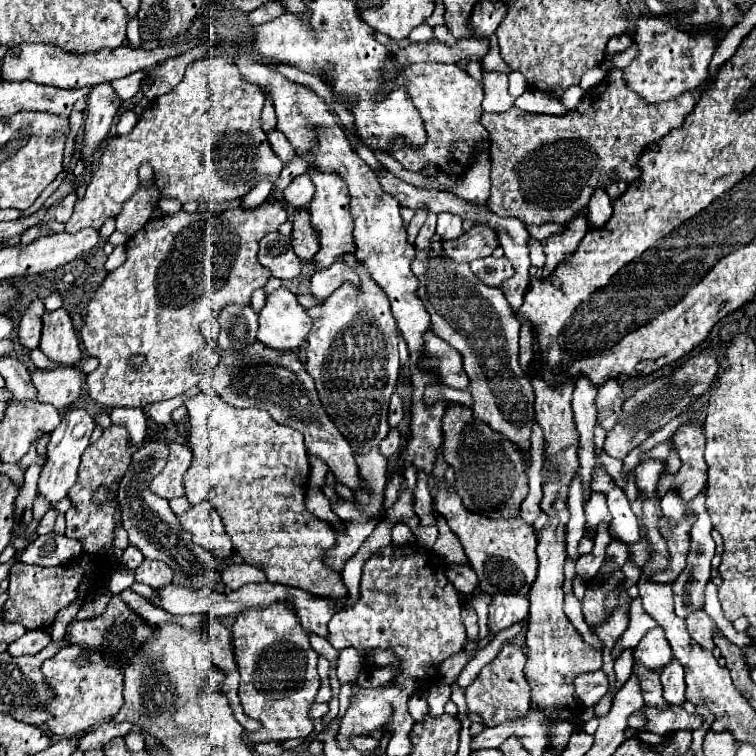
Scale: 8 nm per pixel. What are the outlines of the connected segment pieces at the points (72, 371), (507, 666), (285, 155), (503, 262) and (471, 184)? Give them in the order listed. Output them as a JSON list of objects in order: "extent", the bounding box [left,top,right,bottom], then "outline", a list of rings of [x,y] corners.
[{"extent":[31,368,85,410],"outline":[[[55,368],[49,372],[31,372],[33,384],[37,388],[39,402],[53,404],[57,410],[65,410],[77,402],[83,392],[85,374],[77,368]]]},{"extent":[465,644,529,726],"outline":[[[505,644],[497,658],[489,662],[477,678],[465,688],[465,700],[469,712],[477,712],[483,718],[483,726],[499,726],[503,722],[513,722],[525,718],[529,714],[529,686],[525,682],[523,666],[525,666],[525,652],[515,644]]]},{"extent":[267,128,295,162],"outline":[[[277,128],[269,130],[269,132],[267,132],[267,138],[269,138],[269,142],[271,142],[271,148],[275,150],[275,154],[277,154],[283,162],[287,162],[289,158],[295,156],[295,150],[293,150],[291,144],[287,142],[287,138],[283,138],[283,134],[279,134]]]},{"extent":[471,256,515,286],"outline":[[[493,256],[477,258],[471,262],[471,270],[487,286],[501,286],[505,280],[509,280],[515,274],[511,262],[505,256],[503,258],[493,258]]]},{"extent":[451,152,491,206],"outline":[[[487,152],[479,154],[479,158],[473,160],[471,166],[467,168],[467,176],[465,176],[463,184],[451,188],[451,192],[459,198],[465,198],[465,200],[473,202],[473,204],[483,204],[485,206],[487,196],[489,196],[489,188],[491,188],[489,168],[491,168],[489,154]]]}]

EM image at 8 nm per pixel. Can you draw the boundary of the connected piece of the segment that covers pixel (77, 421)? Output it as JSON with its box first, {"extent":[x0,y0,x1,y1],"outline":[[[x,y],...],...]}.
{"extent":[37,408,95,508],"outline":[[[69,408],[61,424],[51,432],[51,442],[47,446],[47,466],[43,468],[37,484],[37,494],[43,496],[51,508],[55,508],[57,502],[67,498],[67,490],[77,482],[77,468],[81,462],[81,454],[89,446],[93,428],[95,428],[95,420],[85,410]]]}

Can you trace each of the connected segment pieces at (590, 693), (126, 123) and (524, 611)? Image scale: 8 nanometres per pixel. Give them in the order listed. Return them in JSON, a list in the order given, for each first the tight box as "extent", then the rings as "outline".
[{"extent":[575,670,609,706],"outline":[[[603,670],[583,674],[579,676],[579,680],[575,680],[575,698],[583,706],[595,706],[607,690],[609,690],[609,680]]]},{"extent":[117,110,137,134],"outline":[[[125,110],[117,122],[117,134],[127,134],[127,130],[131,130],[135,126],[135,122],[137,122],[135,110]]]},{"extent":[489,594,529,636],"outline":[[[495,594],[489,604],[489,634],[497,636],[497,632],[525,620],[529,614],[529,600],[525,596],[507,596]]]}]

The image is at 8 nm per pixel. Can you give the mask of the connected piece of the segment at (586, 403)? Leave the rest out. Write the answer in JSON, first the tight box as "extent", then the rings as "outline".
{"extent":[572,378,597,500],"outline":[[[577,378],[575,390],[572,393],[572,410],[579,430],[579,458],[581,458],[581,476],[583,476],[583,490],[585,490],[585,500],[591,494],[589,488],[589,476],[591,470],[595,468],[595,454],[593,454],[593,426],[597,420],[597,410],[595,410],[595,394],[597,386],[591,386],[589,378]]]}

